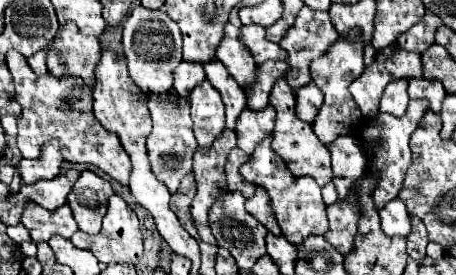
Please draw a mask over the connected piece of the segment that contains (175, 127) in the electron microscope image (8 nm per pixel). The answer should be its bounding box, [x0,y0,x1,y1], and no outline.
[147,94,197,194]

